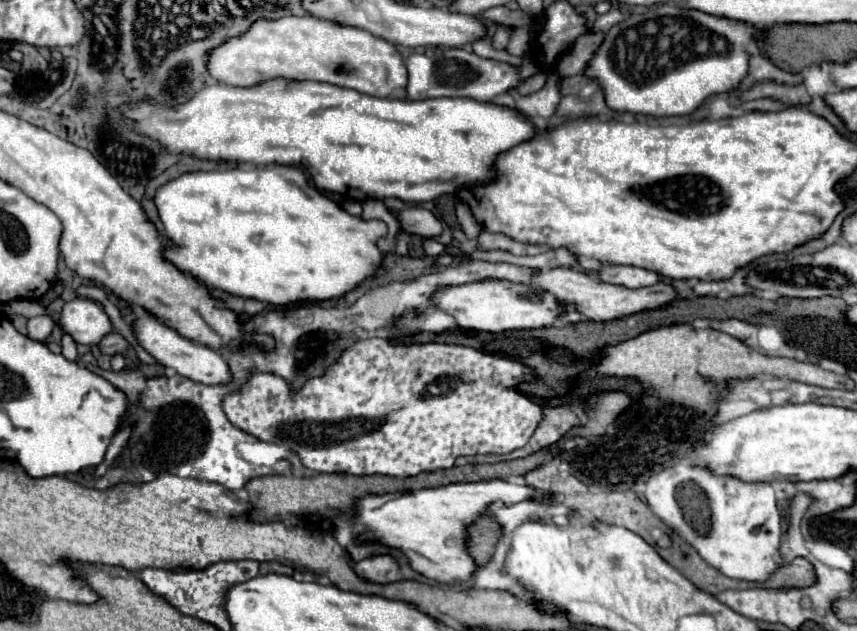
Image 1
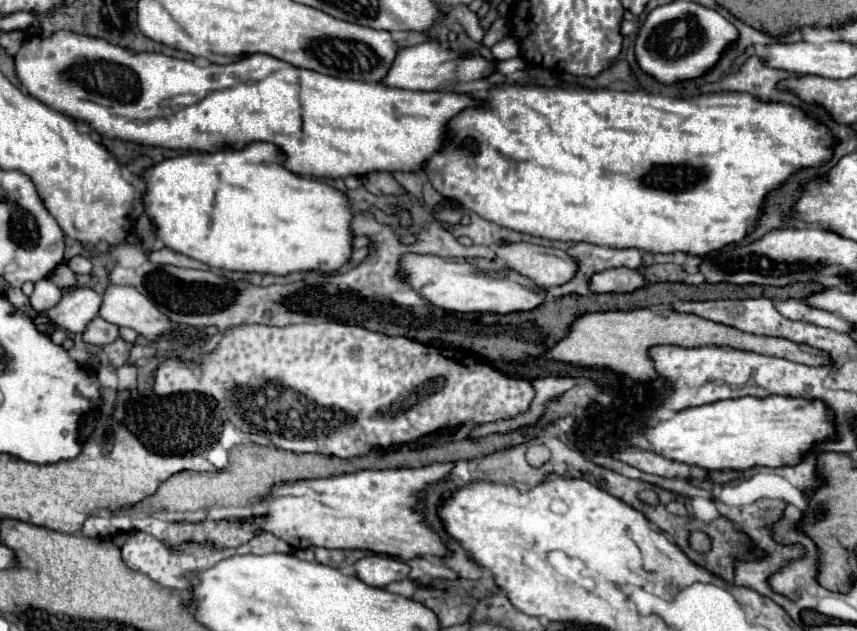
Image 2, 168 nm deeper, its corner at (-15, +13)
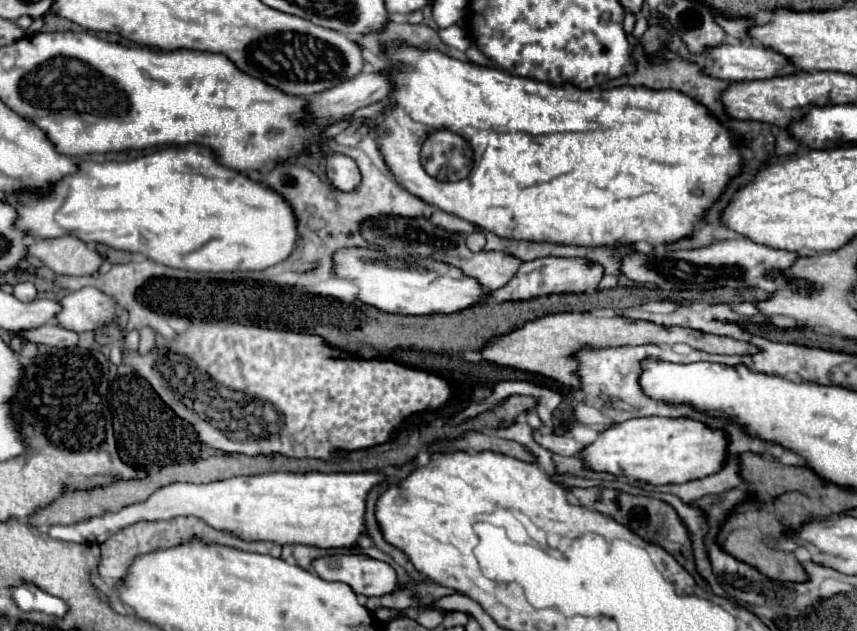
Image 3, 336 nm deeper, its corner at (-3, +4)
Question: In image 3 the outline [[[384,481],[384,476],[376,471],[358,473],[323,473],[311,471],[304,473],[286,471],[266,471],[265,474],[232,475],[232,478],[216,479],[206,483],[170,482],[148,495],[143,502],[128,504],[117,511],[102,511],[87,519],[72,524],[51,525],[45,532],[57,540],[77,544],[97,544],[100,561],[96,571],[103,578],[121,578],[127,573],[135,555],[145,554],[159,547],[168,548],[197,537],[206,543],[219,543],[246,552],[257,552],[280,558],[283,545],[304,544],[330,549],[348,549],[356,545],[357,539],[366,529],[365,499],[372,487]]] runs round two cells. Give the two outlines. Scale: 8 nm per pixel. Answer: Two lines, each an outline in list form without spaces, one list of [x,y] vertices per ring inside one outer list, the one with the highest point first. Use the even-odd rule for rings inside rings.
[[[374,470],[358,473],[266,471],[265,474],[232,475],[232,478],[206,483],[170,482],[148,495],[143,502],[128,504],[117,511],[102,511],[66,526],[47,526],[45,532],[57,540],[100,545],[113,532],[130,523],[195,515],[209,526],[230,531],[245,541],[275,542],[281,547],[304,544],[323,549],[348,549],[367,531],[367,493],[383,481],[384,476]]]
[[[179,515],[176,518],[156,519],[156,521],[140,520],[140,522],[130,523],[128,526],[122,527],[120,531],[113,532],[111,537],[99,545],[100,561],[96,565],[96,571],[103,578],[111,578],[111,580],[121,578],[127,573],[135,555],[145,554],[145,552],[159,549],[159,547],[164,549],[173,547],[194,537],[200,538],[206,543],[224,544],[224,546],[232,546],[238,550],[268,554],[275,558],[280,558],[282,554],[282,547],[279,544],[275,544],[275,542],[245,541],[234,534],[230,534],[230,531],[219,530],[214,526],[209,526],[202,518],[197,518],[195,515]]]

